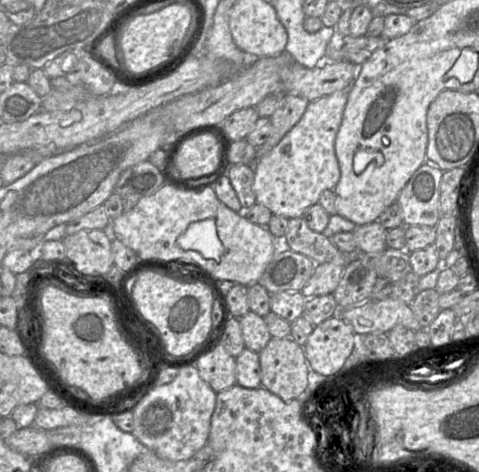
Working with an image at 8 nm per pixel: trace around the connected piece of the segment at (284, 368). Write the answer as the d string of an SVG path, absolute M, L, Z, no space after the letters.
M271 337L258 355L260 386L284 401L297 399L306 389L309 366L303 347L290 337Z

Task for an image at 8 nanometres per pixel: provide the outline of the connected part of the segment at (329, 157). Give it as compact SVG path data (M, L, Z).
M349 88L310 101L301 119L267 154L254 162L253 191L256 203L268 208L273 215L287 219L301 218L306 209L318 203L324 190L334 189L340 180L340 167L335 154L335 139L340 128Z

